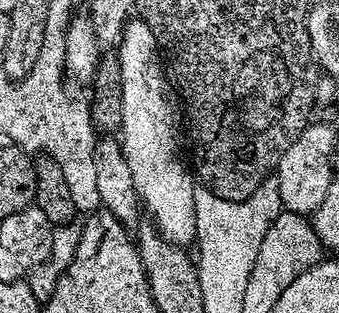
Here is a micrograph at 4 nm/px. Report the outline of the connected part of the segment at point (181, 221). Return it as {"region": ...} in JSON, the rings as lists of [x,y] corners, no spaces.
{"region":[[[131,20],[123,27],[123,36],[117,43],[117,53],[121,60],[123,89],[121,147],[128,164],[123,166],[123,174],[99,174],[99,205],[117,216],[117,220],[128,232],[135,232],[141,221],[140,198],[151,213],[148,214],[150,221],[155,223],[165,240],[175,246],[190,247],[195,242],[193,192],[197,189],[197,182],[188,163],[186,166],[179,155],[179,142],[175,139],[175,110],[167,99],[169,78],[161,61],[160,48],[153,32],[149,32],[142,20]]]}

